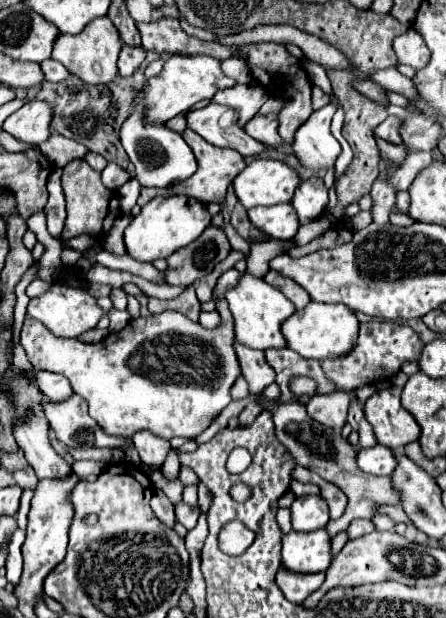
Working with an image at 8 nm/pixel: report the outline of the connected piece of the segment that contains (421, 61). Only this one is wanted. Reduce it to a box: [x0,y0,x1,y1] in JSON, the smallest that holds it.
[393,27,430,70]

